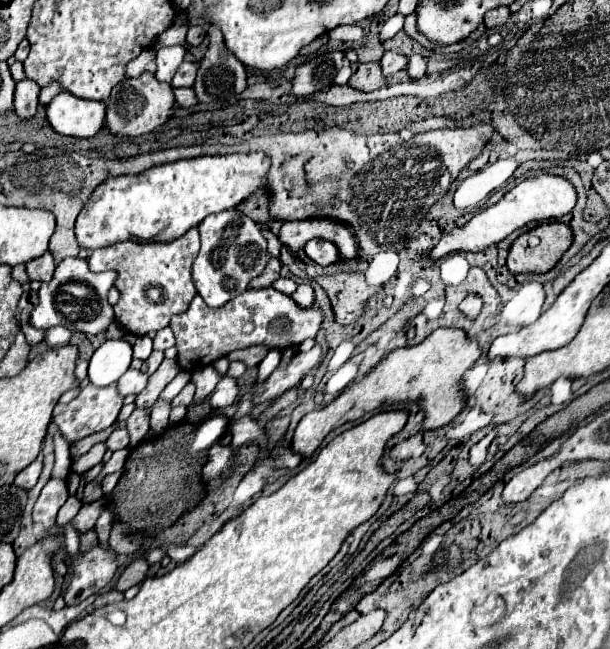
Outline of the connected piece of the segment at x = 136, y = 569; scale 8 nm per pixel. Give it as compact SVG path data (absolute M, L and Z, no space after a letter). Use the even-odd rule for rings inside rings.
M138 557L138 559L136 559L134 563L130 563L130 565L126 567L126 571L120 575L120 579L118 579L118 583L116 583L116 589L124 593L126 589L142 583L144 577L146 577L146 571L148 571L148 563Z

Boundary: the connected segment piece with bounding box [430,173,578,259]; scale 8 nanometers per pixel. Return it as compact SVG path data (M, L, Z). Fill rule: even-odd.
M548 173L528 177L528 179L520 181L518 185L514 185L498 203L476 213L464 227L456 227L450 233L446 233L440 239L440 243L432 249L430 257L440 259L454 251L484 251L486 247L500 243L512 231L524 227L530 221L560 219L562 215L566 215L574 209L576 199L578 199L578 193L576 193L574 185L564 177L556 177L556 175L548 175Z

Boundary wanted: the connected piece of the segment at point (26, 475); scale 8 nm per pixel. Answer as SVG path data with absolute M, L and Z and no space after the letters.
M38 457L34 463L30 463L26 469L22 469L16 479L14 479L14 485L22 487L22 489L32 489L40 477L40 471L42 471L42 457Z

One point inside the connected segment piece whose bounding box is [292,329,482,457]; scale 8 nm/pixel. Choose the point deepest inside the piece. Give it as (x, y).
(431, 372)

